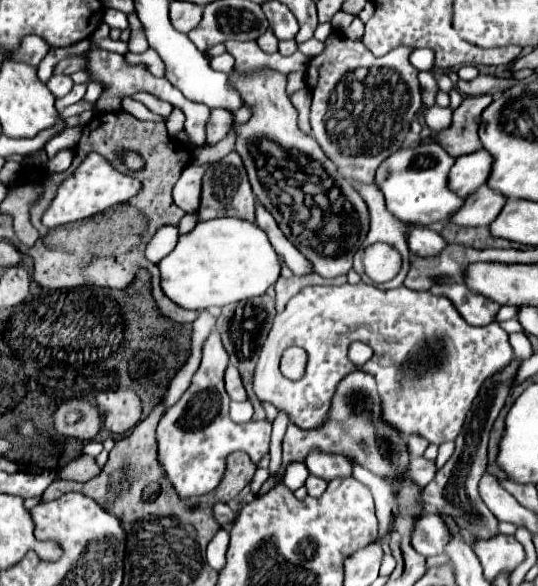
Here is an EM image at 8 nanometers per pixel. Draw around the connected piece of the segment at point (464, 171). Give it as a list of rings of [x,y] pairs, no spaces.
[[[477,150],[467,156],[459,156],[449,170],[449,190],[467,198],[489,178],[493,158],[485,150]]]

